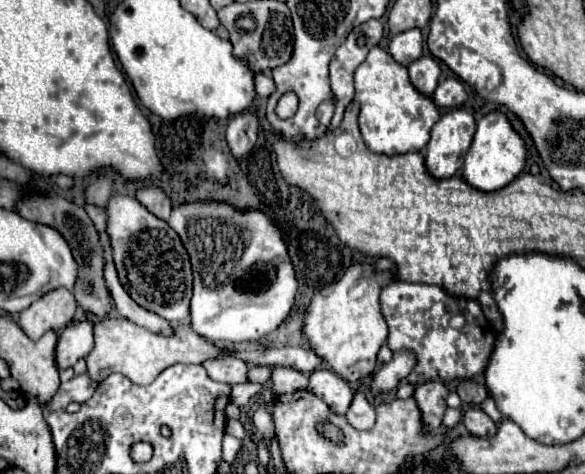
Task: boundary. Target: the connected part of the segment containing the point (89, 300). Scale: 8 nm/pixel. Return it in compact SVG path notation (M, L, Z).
M33 195L33 199L21 199L21 203L17 203L17 213L31 223L53 227L63 235L63 239L71 247L71 253L73 253L77 267L79 267L77 281L73 287L73 295L75 295L77 305L85 313L91 313L95 317L105 317L113 309L113 303L111 303L111 295L109 295L109 289L107 289L107 283L103 277L103 269L105 269L103 243L99 239L99 231L95 229L95 223L87 215L85 207L79 207L71 201L55 197L55 195Z

